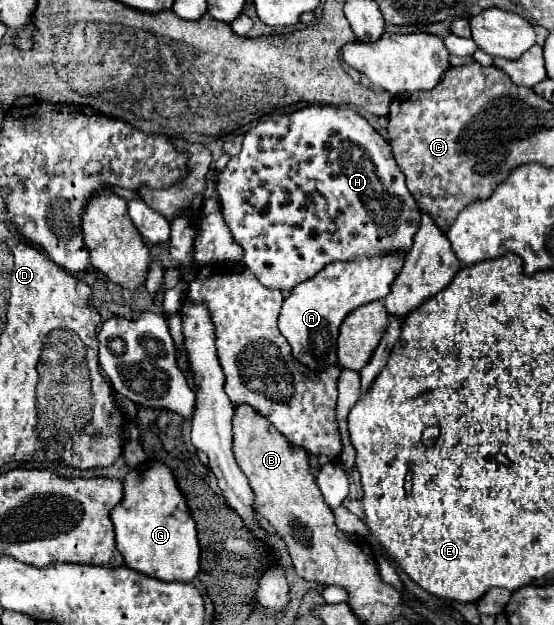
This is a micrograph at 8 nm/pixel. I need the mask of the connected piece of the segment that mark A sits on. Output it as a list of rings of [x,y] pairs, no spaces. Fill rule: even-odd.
[[[378,255],[360,257],[346,263],[326,265],[324,271],[312,279],[294,287],[294,291],[284,299],[278,327],[292,347],[292,355],[308,369],[318,369],[322,365],[338,365],[336,337],[342,319],[356,307],[372,301],[382,301],[396,275],[404,263],[402,255]]]

